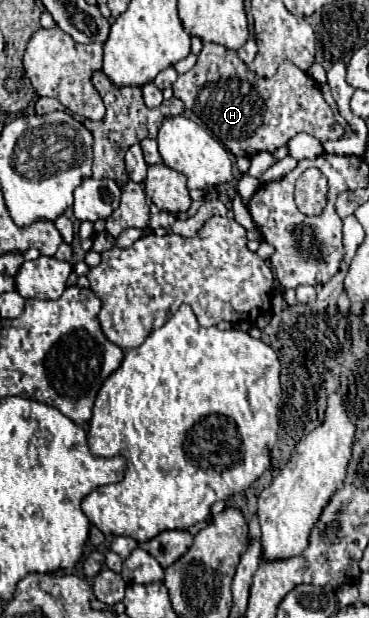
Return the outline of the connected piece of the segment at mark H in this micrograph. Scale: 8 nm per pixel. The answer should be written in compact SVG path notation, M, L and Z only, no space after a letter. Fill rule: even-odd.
M208 42L198 54L196 66L186 74L180 74L172 88L174 96L180 98L184 106L192 110L234 156L254 156L256 152L262 151L273 153L279 147L286 146L289 139L298 132L308 132L322 142L340 138L344 134L344 128L336 124L330 106L322 98L320 84L288 60L278 66L272 78L260 78L246 68L246 64L236 56L234 50Z

